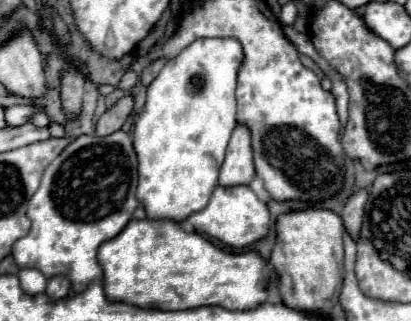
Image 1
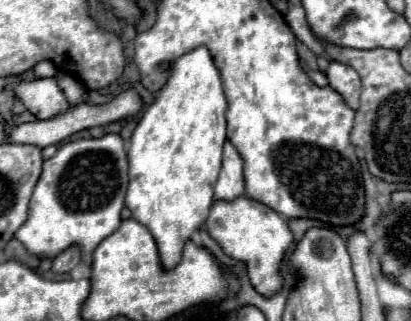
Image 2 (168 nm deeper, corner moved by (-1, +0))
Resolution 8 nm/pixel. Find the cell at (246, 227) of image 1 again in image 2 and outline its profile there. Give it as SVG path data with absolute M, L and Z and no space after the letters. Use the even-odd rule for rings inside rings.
M241 195L233 201L215 201L203 227L229 257L247 263L251 283L261 295L273 295L281 289L281 261L285 257L285 251L293 245L293 233L287 227L285 217L263 203Z

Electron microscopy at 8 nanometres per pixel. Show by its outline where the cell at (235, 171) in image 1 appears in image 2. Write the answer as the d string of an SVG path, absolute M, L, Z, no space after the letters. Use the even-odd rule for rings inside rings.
M225 143L223 149L223 167L215 185L215 199L231 201L245 193L245 177L243 177L243 159L233 147L233 143Z

